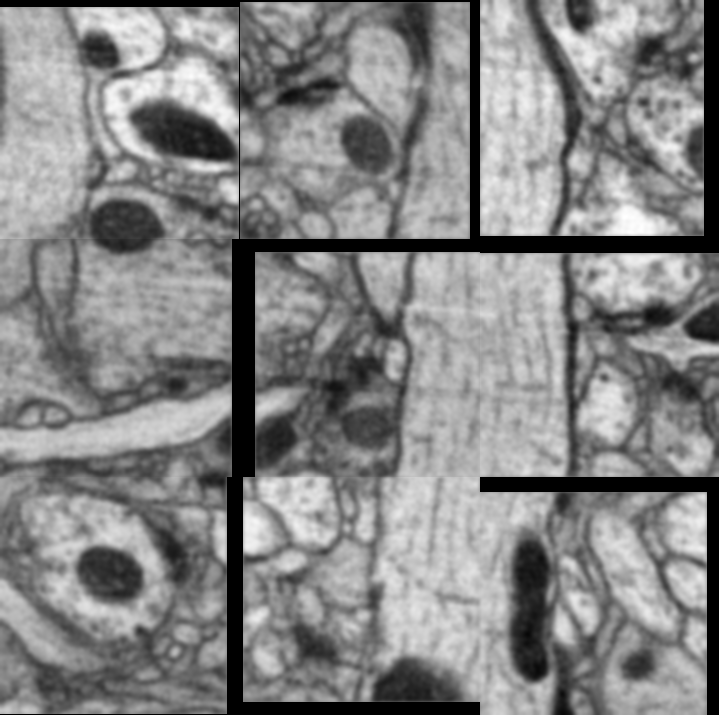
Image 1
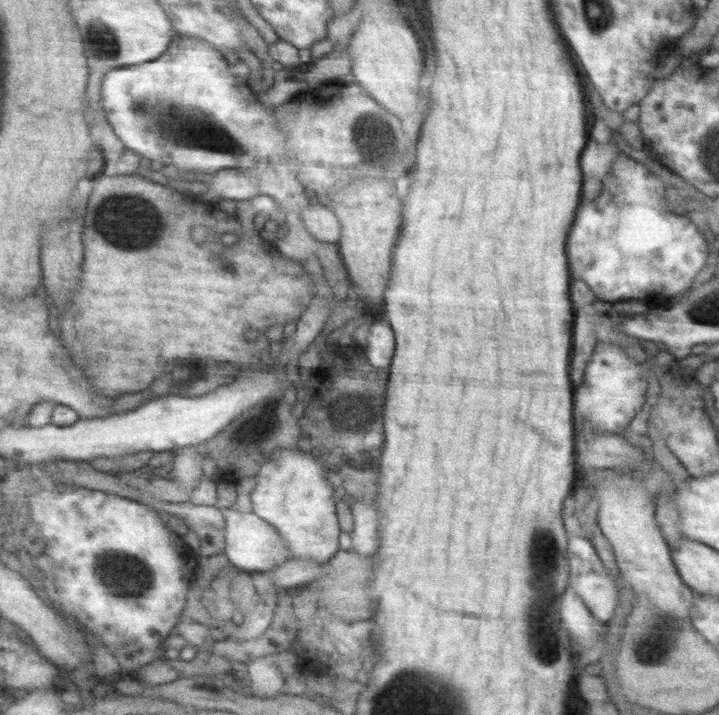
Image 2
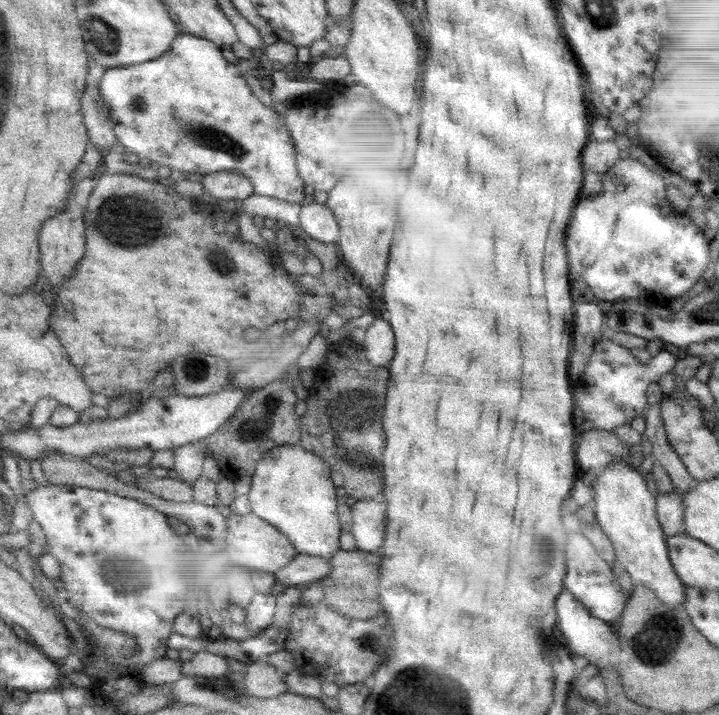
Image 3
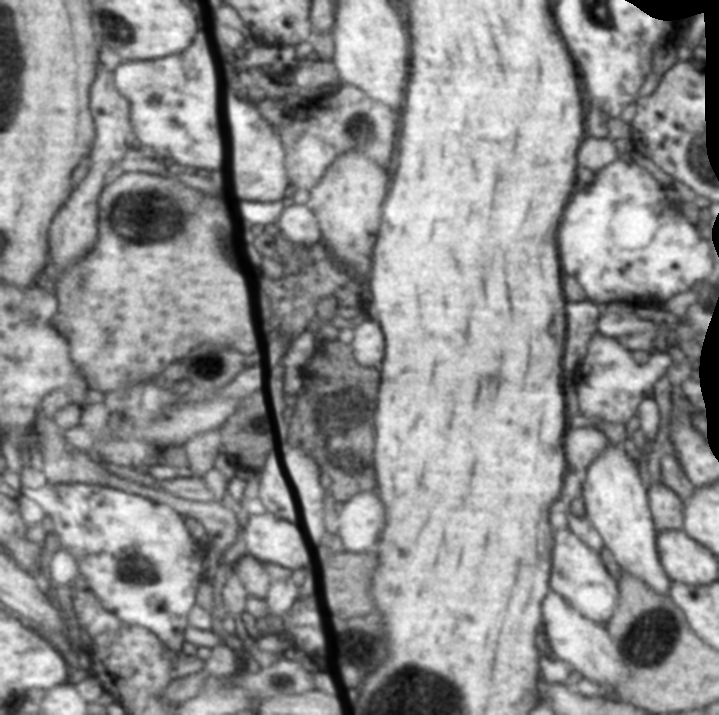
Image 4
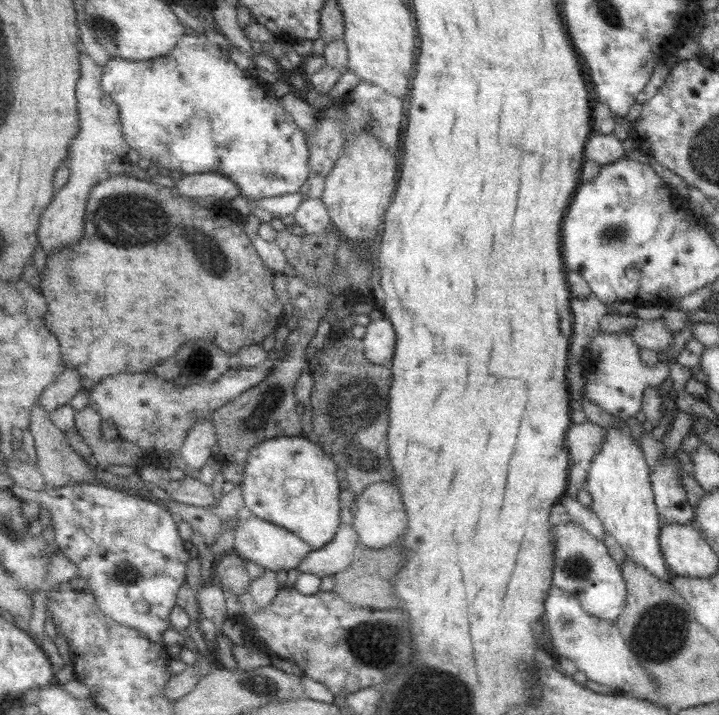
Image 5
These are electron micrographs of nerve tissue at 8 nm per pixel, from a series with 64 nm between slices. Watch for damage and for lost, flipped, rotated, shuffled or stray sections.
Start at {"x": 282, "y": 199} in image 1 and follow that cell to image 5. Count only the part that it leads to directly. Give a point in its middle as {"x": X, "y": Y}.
{"x": 194, "y": 112}

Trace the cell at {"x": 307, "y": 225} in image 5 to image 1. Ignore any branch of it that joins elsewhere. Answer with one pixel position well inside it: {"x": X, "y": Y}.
{"x": 320, "y": 228}

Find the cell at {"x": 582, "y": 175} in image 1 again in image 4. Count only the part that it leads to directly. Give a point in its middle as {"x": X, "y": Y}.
{"x": 594, "y": 154}

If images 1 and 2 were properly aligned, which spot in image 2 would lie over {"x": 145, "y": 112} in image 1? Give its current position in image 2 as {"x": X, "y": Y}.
{"x": 147, "y": 105}

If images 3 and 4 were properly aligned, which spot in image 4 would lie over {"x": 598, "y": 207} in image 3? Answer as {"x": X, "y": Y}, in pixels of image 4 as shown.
{"x": 592, "y": 208}

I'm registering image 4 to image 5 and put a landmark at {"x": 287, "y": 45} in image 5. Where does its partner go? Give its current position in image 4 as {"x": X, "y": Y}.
{"x": 271, "y": 48}

